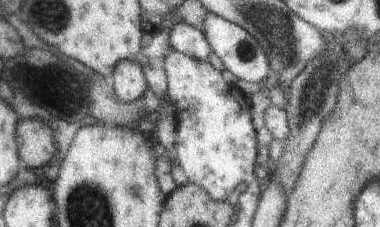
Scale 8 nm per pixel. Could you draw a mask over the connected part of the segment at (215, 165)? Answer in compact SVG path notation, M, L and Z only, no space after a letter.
M172 50L167 52L166 58L161 65L166 72L168 98L172 100L172 106L174 106L176 109L178 108L177 136L175 140L175 148L172 152L174 163L177 166L180 166L180 170L182 170L182 172L184 172L184 176L188 178L187 182L192 182L192 184L200 186L202 190L206 190L206 194L208 194L210 198L214 198L216 202L220 200L227 201L228 196L237 190L241 191L242 194L242 208L244 208L244 206L248 206L248 208L244 208L244 210L252 210L252 208L254 208L254 204L258 204L263 185L261 185L260 181L255 175L255 168L257 164L256 156L258 156L258 140L256 139L256 128L254 128L254 125L252 124L252 116L250 116L250 106L252 106L250 96L245 95L242 91L236 88L236 86L225 83L224 79L222 79L222 73L215 69L209 60L190 58L181 52Z

